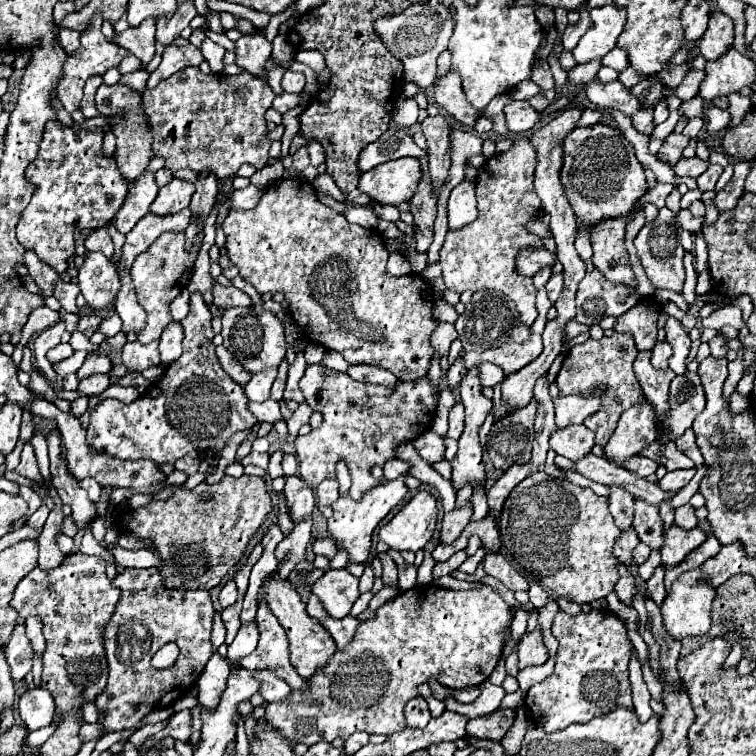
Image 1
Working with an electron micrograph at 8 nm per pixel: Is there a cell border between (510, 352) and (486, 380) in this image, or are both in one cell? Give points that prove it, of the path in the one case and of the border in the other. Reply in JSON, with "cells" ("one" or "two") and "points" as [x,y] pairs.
{"cells":"two","points":[[478,366],[478,364],[484,362],[494,363],[495,365],[501,367],[501,369],[505,371],[505,373],[508,376]]}

